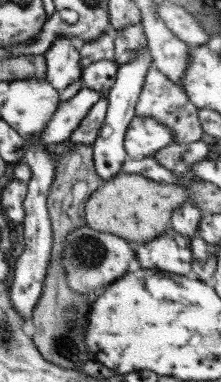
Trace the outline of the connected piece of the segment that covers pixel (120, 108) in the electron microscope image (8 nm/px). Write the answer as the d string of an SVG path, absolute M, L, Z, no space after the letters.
M147 47L133 61L116 67L115 81L109 88L107 97L105 97L107 99L106 113L97 132L97 137L93 140L93 145L91 145L93 171L101 180L108 180L119 173L123 160L127 159L122 145L123 136L131 119L134 117L134 108L137 103L137 96L141 92L141 84L145 79L145 72L151 67L151 57L148 55Z

